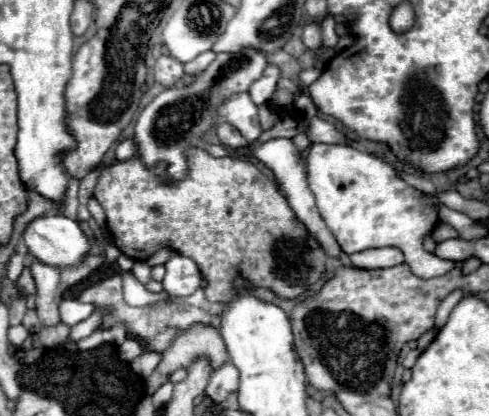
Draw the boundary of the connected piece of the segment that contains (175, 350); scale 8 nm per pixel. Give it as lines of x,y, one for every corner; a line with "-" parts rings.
195,323
189,329
181,331
173,339
173,343
161,353
161,361
157,369
147,379
147,393
153,393
157,387
167,383
169,375
175,369
189,367
201,355
209,357
215,369
227,361
227,349
219,331
211,325

